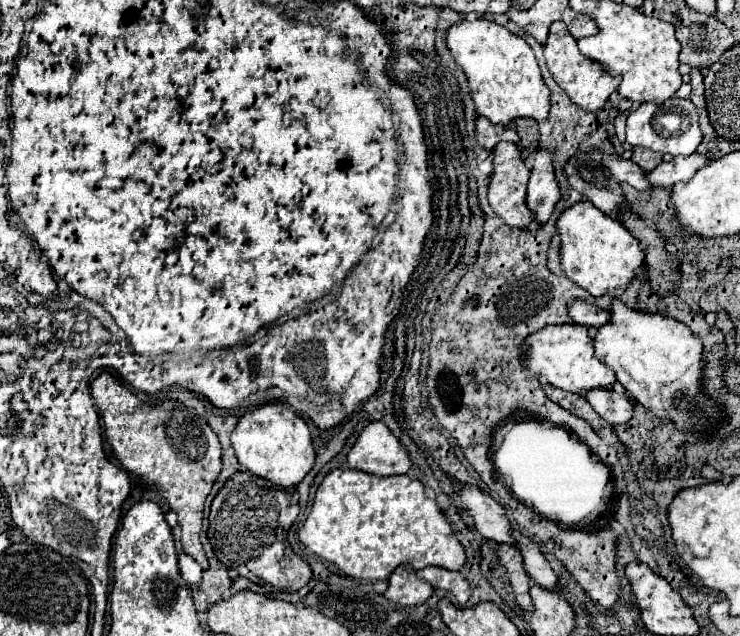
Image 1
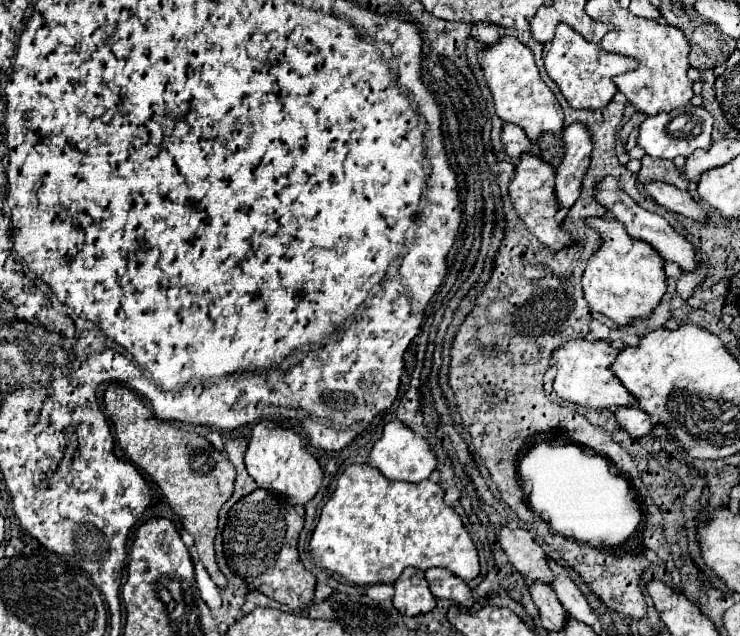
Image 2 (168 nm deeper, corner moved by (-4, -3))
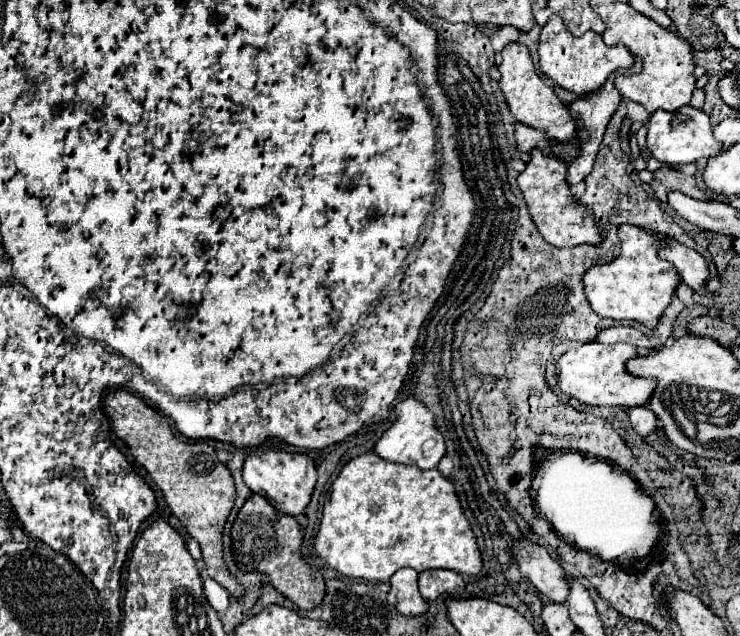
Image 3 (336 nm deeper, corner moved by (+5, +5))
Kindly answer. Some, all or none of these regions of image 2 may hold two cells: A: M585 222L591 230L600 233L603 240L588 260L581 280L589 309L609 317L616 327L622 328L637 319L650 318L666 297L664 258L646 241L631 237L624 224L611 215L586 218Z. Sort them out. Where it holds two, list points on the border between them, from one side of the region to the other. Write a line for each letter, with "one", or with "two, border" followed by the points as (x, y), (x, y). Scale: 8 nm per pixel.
A: one

